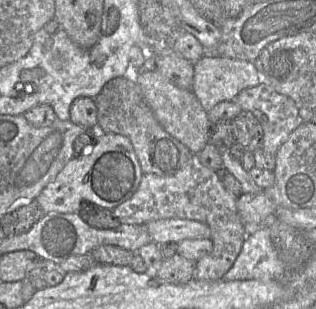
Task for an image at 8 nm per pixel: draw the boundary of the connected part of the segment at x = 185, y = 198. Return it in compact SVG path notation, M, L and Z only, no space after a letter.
M197 154L170 176L143 173L141 182L133 196L112 209L120 223L146 225L159 219L189 219L208 225L212 251L195 262L194 279L203 281L220 280L232 267L239 255L247 235L237 209L237 197L228 192L217 172L204 166Z

